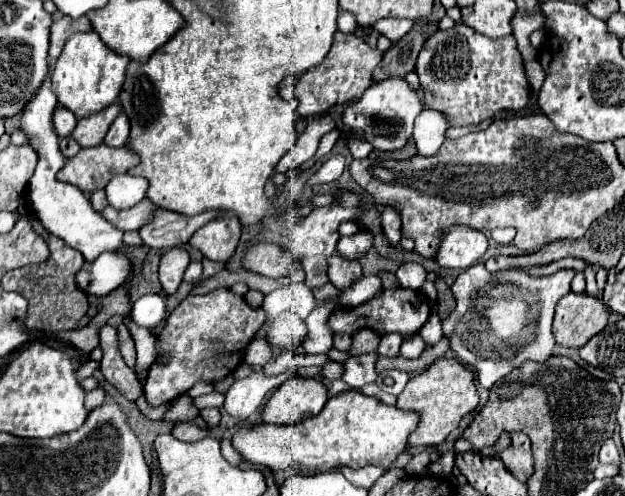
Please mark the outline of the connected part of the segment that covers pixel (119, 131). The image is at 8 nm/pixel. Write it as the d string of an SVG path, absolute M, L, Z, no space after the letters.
M120 112L116 116L116 120L112 122L106 138L104 138L104 144L108 146L124 146L126 140L128 140L128 134L130 134L130 124L128 124L128 118L124 112Z

